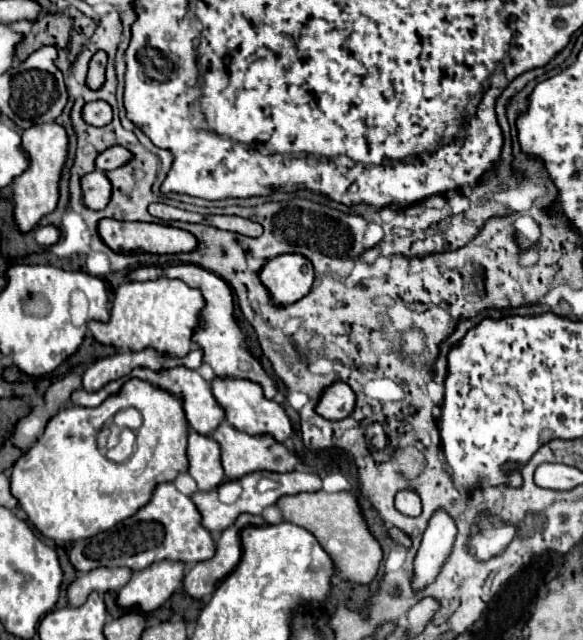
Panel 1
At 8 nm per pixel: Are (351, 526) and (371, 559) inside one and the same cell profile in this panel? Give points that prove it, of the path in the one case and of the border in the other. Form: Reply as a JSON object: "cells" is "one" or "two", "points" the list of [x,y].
{"cells":"one","points":[[368,539]]}

